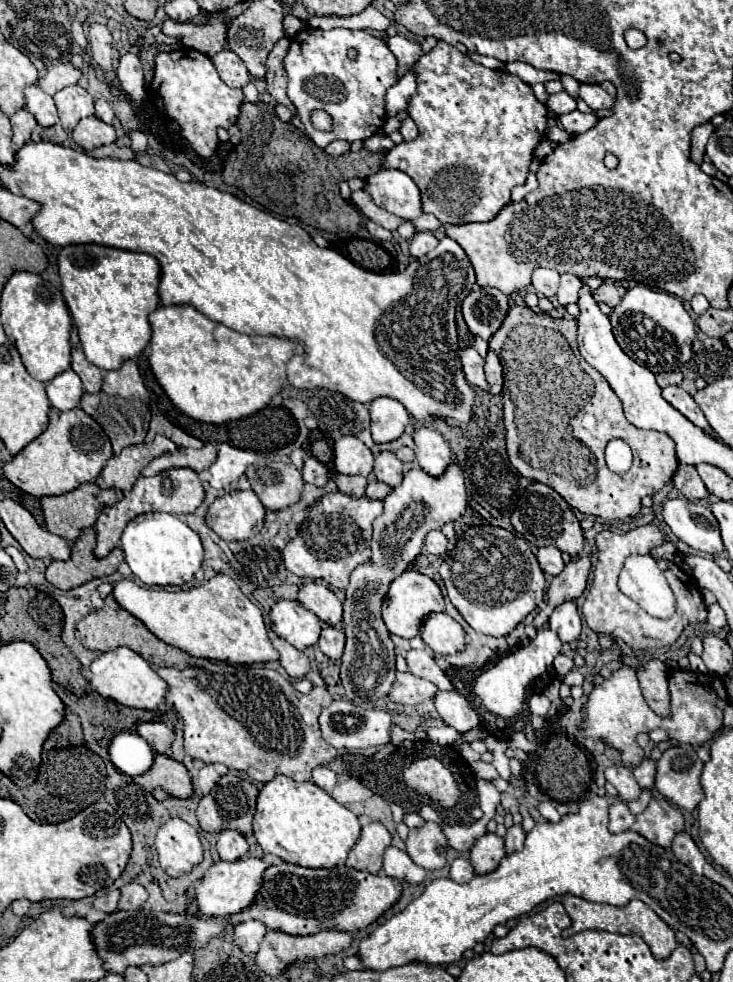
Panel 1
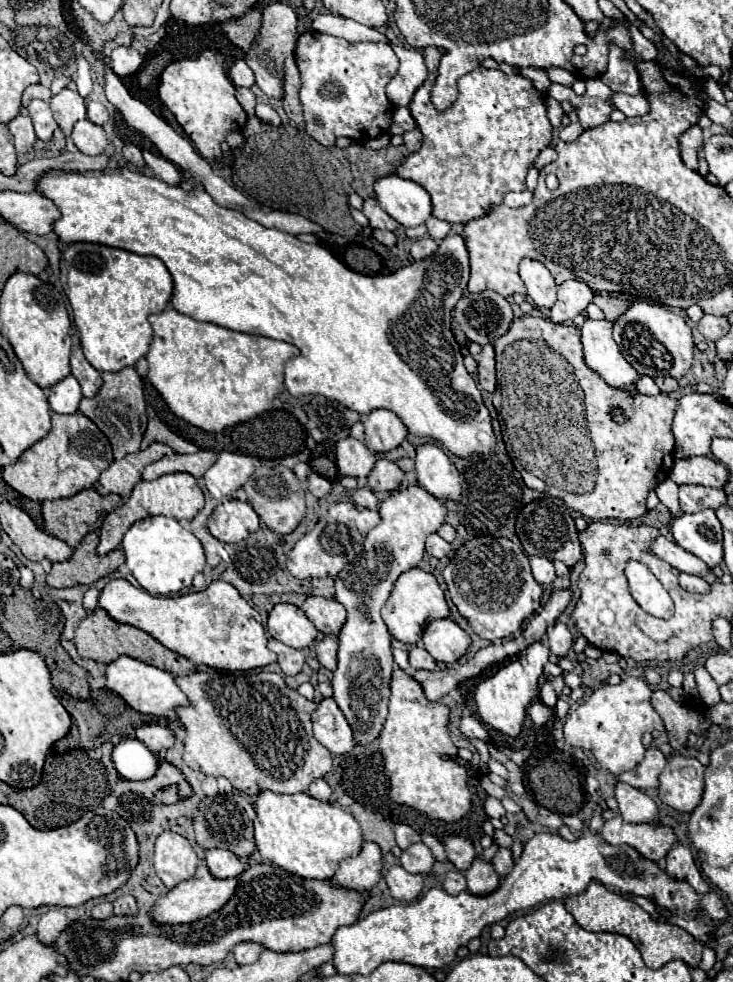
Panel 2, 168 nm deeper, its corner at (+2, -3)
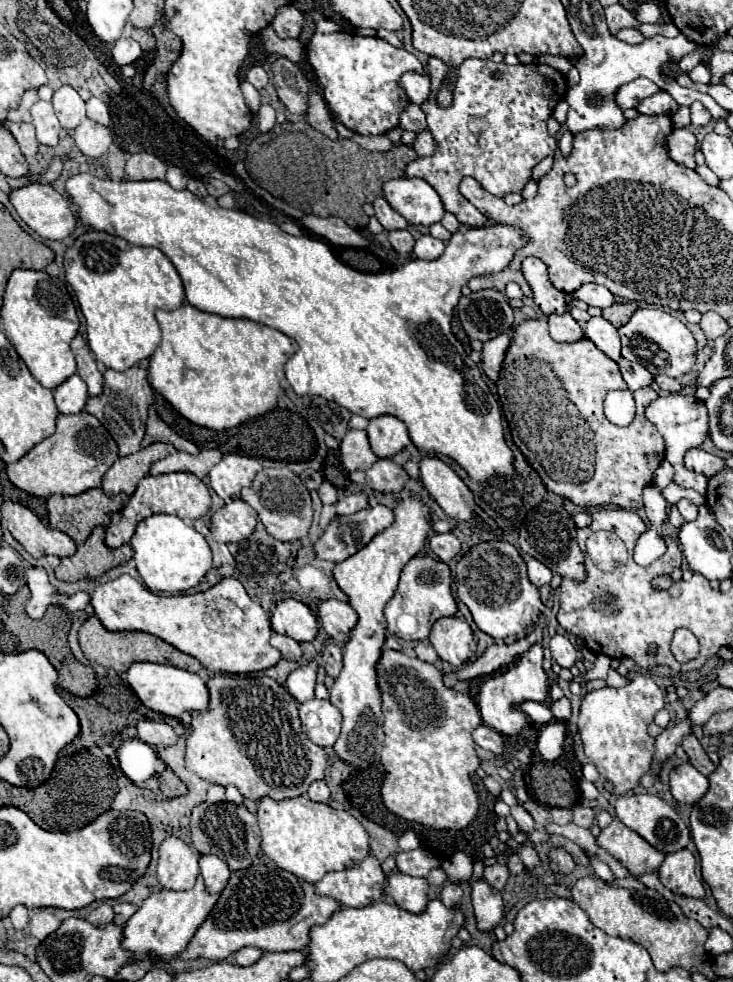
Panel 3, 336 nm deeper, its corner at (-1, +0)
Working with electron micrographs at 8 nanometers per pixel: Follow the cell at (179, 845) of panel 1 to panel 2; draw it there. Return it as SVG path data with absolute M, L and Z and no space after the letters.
M171 833L155 841L153 865L159 879L165 883L165 887L173 889L181 881L193 877L199 859L185 837Z

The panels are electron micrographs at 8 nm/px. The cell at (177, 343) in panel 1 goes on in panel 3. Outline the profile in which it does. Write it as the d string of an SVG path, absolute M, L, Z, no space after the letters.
M186 302L170 312L158 310L156 320L162 330L162 342L150 356L148 382L184 418L210 430L226 430L277 407L278 392L284 384L284 364L298 350L292 338L252 320L234 320L202 312Z

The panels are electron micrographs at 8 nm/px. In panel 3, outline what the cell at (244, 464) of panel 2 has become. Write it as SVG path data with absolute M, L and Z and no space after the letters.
M228 454L210 470L210 486L218 496L220 492L224 492L226 496L234 498L234 496L240 496L240 490L244 486L252 484L254 476L260 470L262 470L262 464L256 458Z

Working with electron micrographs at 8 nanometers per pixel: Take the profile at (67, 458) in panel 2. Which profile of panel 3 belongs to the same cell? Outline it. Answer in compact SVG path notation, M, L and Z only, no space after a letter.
M88 412L78 414L58 414L56 432L36 444L28 454L24 454L18 462L8 464L6 474L8 480L20 490L48 498L52 494L82 494L90 488L98 488L106 470L118 460L118 446L102 426L98 418Z

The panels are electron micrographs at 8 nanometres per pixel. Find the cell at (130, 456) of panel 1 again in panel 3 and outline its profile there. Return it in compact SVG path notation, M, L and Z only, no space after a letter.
M156 442L156 444L150 444L148 448L138 450L136 454L118 458L110 466L110 470L104 474L104 478L102 478L102 490L108 496L120 494L120 492L124 492L124 494L130 496L136 490L136 484L148 474L150 466L156 460L162 460L162 458L166 458L172 452L174 452L174 446Z

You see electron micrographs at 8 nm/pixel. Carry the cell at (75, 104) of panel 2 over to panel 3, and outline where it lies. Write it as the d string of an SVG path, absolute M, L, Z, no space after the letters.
M62 86L52 96L56 116L66 130L74 130L86 118L86 104L72 86Z

